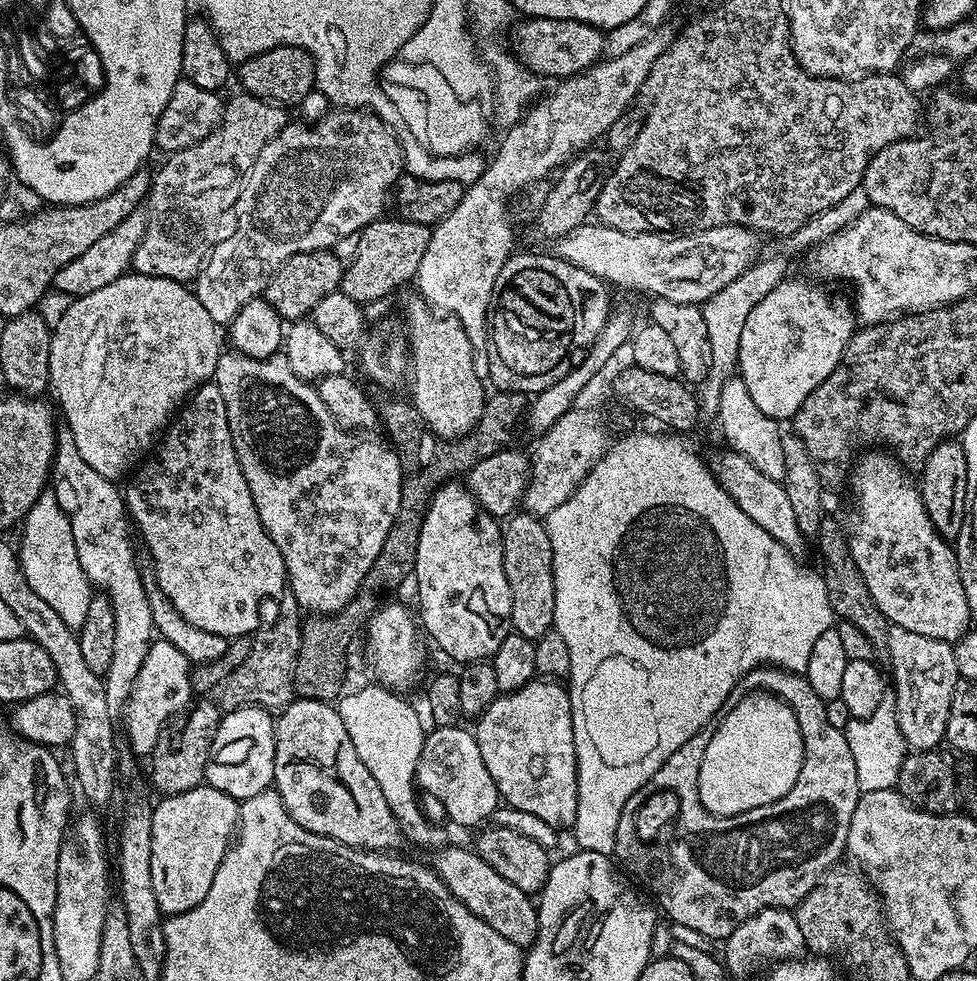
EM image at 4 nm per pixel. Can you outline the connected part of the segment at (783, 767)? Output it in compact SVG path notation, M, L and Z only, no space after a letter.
M754 692L742 700L735 702L727 709L728 714L723 718L718 728L713 729L710 742L706 746L706 754L702 754L700 759L700 769L698 770L698 794L702 806L710 814L715 816L737 816L739 813L749 812L750 809L758 809L764 805L769 805L770 802L777 801L783 795L788 794L794 782L797 781L798 773L802 768L802 758L804 757L804 743L802 742L801 730L798 727L798 720L794 717L794 712L791 707L780 697L773 693Z

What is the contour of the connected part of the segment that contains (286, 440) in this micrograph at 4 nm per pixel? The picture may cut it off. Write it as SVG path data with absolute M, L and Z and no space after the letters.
M235 350L221 351L214 382L218 390L222 390L222 402L226 402L230 438L234 442L234 450L238 454L238 462L246 478L246 486L250 486L250 494L254 498L258 518L262 518L262 526L268 531L274 546L278 546L282 554L286 584L290 592L292 588L291 599L308 614L331 614L342 611L350 601L356 599L360 589L363 588L366 574L370 566L374 566L374 558L378 558L378 550L382 550L382 542L386 542L386 534L390 534L390 526L394 526L394 514L398 514L398 506L402 502L400 456L395 448L387 443L384 445L376 440L363 440L360 437L363 435L341 426L330 414L330 410L326 410L326 402L322 402L315 387L309 381L300 378L282 354L266 358L250 358Z

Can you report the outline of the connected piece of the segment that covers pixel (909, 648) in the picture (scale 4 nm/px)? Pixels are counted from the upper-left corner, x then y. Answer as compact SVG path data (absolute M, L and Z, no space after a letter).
M895 626L889 627L888 630L888 659L887 663L892 664L892 682L890 684L894 689L896 698L896 717L898 718L898 730L902 730L902 738L907 742L909 749L912 750L932 750L937 747L936 743L941 743L946 734L946 722L950 718L950 702L954 698L954 690L956 689L957 675L956 667L954 666L954 650L952 644L947 640L939 640L938 638L926 638L926 634L914 634L914 630L902 630Z

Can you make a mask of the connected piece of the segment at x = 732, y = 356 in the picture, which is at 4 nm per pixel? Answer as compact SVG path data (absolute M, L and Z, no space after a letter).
M772 254L765 258L757 259L755 263L749 266L744 273L738 275L734 282L719 290L710 299L705 300L702 307L704 317L706 318L706 331L710 333L710 358L712 359L712 371L710 373L711 383L719 386L728 381L728 377L733 375L738 368L738 342L742 338L742 330L746 326L746 317L750 310L774 290L781 280L785 279L786 272L781 270L780 261L784 259L783 255Z

